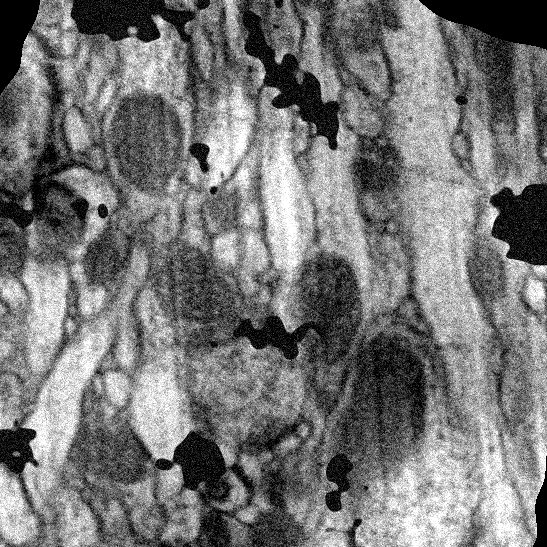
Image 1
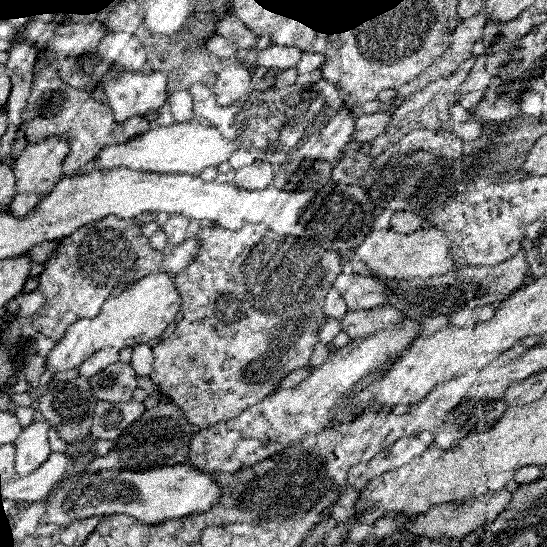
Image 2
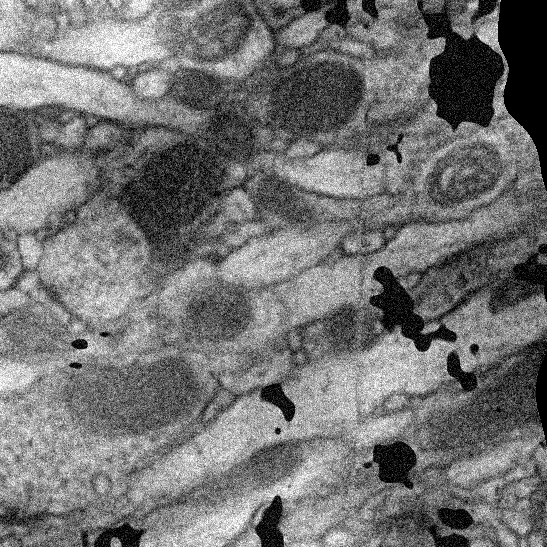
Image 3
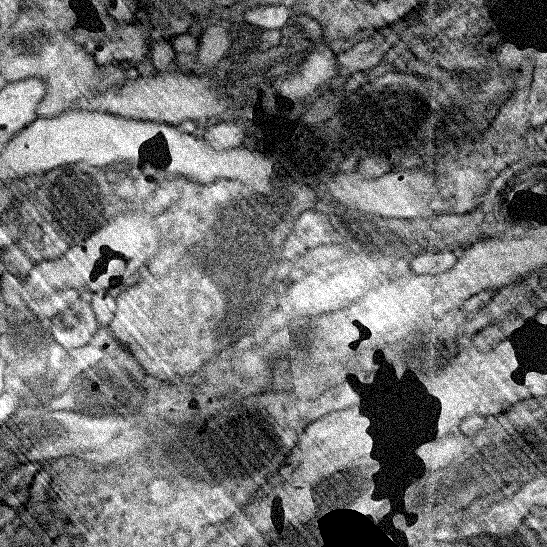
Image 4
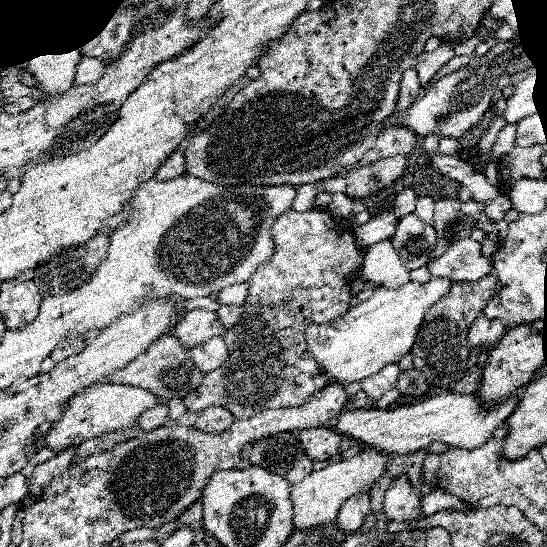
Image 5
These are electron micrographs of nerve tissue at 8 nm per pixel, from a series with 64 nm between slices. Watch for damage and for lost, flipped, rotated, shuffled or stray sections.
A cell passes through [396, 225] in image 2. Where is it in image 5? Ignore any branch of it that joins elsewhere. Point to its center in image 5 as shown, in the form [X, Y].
[151, 418]

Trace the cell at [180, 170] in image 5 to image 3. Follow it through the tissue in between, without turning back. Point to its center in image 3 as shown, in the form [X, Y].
[222, 399]

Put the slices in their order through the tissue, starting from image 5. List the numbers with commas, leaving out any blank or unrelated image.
5, 1, 3, 4, 2

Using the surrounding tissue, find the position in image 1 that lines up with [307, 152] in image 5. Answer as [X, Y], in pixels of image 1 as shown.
[352, 439]

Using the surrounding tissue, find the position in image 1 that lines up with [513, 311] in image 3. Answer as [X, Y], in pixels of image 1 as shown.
[404, 6]

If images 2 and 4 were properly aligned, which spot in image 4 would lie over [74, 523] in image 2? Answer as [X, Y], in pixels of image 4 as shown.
[22, 463]

